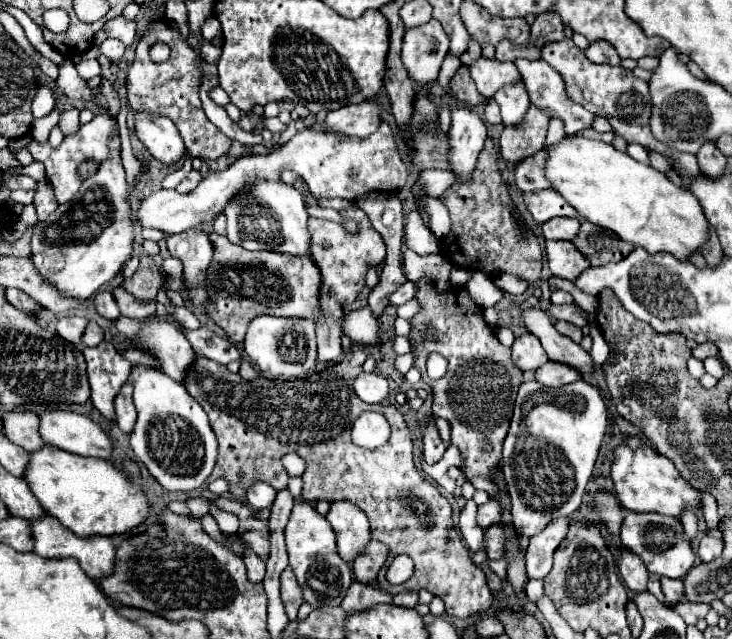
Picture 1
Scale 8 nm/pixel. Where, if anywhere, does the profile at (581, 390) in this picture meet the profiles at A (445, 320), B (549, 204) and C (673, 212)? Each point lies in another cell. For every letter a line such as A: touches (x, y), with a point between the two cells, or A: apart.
A: touches (509, 426)
B: apart
C: apart

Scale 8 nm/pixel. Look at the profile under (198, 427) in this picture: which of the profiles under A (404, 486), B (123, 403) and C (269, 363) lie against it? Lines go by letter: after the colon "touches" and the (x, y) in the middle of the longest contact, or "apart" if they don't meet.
A: touches (209, 425)
B: touches (134, 406)
C: apart

